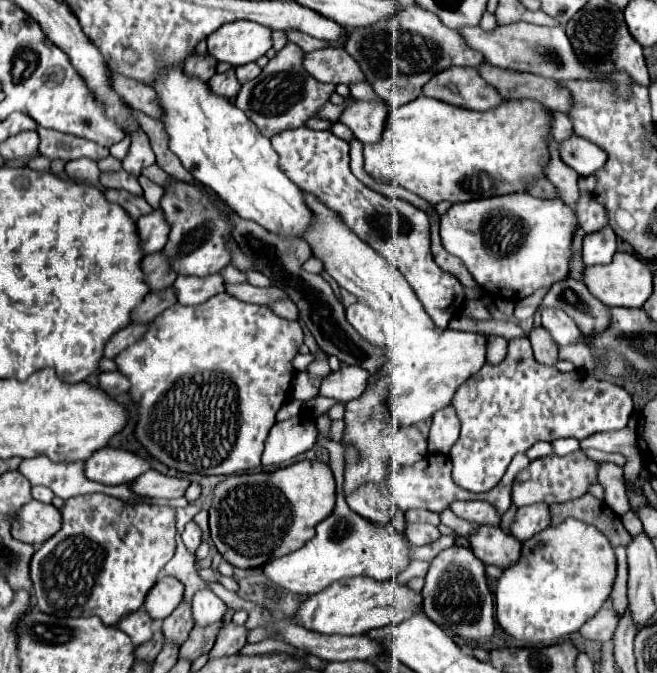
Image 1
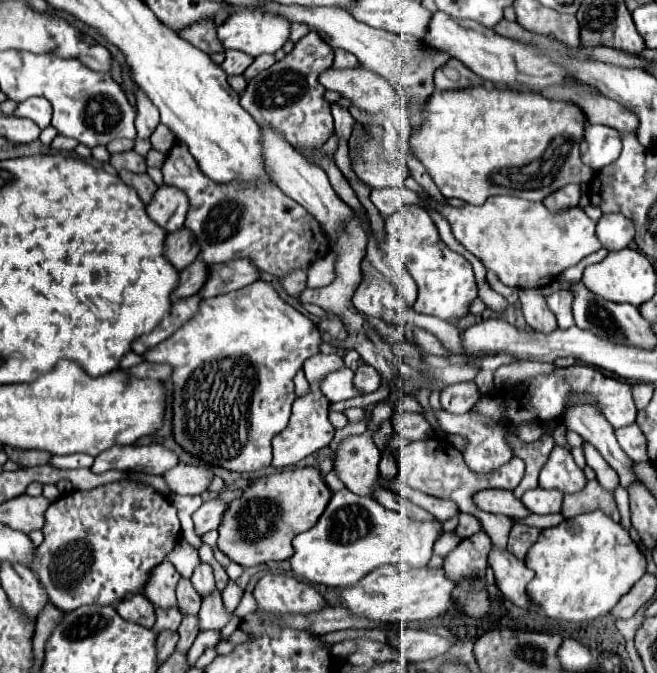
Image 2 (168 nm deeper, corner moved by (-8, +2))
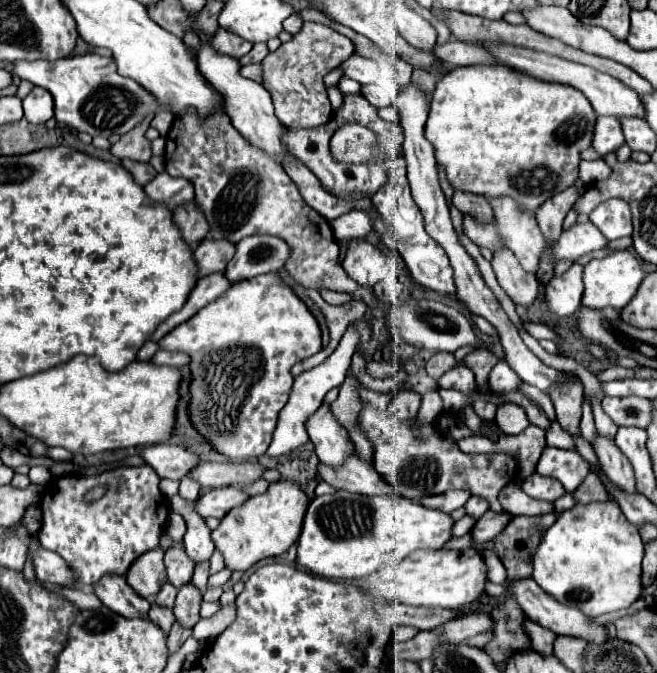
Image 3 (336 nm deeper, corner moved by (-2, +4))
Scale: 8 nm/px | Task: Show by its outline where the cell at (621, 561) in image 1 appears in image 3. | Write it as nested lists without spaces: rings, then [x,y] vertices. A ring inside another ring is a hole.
[[[586,401],[582,403],[582,418],[580,421],[580,429],[582,436],[588,441],[592,442],[596,437],[597,431],[595,428],[592,408]]]

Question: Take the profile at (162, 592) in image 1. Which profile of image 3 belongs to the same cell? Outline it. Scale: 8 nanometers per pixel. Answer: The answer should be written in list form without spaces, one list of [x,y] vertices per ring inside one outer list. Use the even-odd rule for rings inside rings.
[[[160,547],[148,551],[146,555],[138,557],[126,573],[126,581],[130,583],[130,587],[134,587],[134,591],[144,599],[152,599],[166,583],[166,567],[162,557],[164,551]]]

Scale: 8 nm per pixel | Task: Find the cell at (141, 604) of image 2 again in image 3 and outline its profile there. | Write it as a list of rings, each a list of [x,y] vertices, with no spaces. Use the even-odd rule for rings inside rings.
[[[110,575],[110,579],[102,579],[102,583],[98,583],[94,593],[108,609],[116,611],[118,615],[126,619],[132,619],[132,617],[146,619],[148,617],[150,603],[144,597],[140,597],[126,583],[126,579],[114,579],[114,575]]]

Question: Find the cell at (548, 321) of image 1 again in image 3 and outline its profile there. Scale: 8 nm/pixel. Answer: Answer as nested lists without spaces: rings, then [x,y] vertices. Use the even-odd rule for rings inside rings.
[[[574,263],[564,275],[554,277],[546,285],[546,303],[554,317],[570,317],[580,307],[582,299],[582,265]]]

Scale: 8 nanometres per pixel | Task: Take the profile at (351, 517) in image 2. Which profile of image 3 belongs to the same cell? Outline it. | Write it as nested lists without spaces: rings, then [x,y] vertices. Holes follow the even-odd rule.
[[[336,491],[334,495],[322,495],[312,499],[298,539],[296,563],[324,579],[360,579],[376,571],[388,555],[392,555],[394,559],[404,559],[416,549],[442,549],[442,545],[452,537],[450,527],[450,515],[426,509],[418,501],[410,501],[404,497],[366,497],[348,491]]]

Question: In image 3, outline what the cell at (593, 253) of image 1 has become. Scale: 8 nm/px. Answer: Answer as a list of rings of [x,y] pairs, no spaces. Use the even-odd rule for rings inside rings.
[[[608,199],[600,203],[592,213],[590,221],[602,231],[606,239],[620,239],[632,235],[630,207],[622,199]]]

